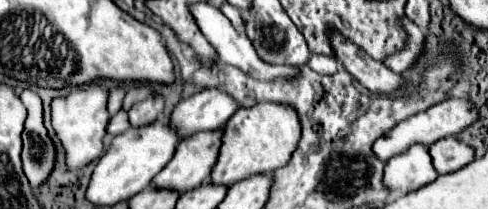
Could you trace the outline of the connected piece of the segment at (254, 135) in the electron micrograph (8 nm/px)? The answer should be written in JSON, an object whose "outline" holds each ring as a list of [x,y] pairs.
{"outline":[[[260,103],[250,109],[238,109],[224,127],[222,147],[212,167],[210,181],[214,185],[232,187],[238,181],[244,181],[246,177],[258,173],[272,173],[274,169],[288,163],[298,141],[300,141],[300,121],[292,107]]]}

